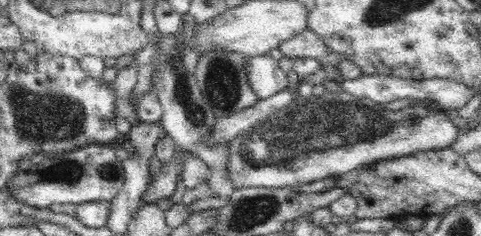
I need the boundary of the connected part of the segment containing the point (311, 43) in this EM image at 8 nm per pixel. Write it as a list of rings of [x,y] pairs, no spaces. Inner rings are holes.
[[[306,27],[294,37],[282,41],[279,53],[286,57],[294,58],[312,58],[316,60],[324,60],[325,56],[330,52],[326,42],[314,32],[314,30]]]

